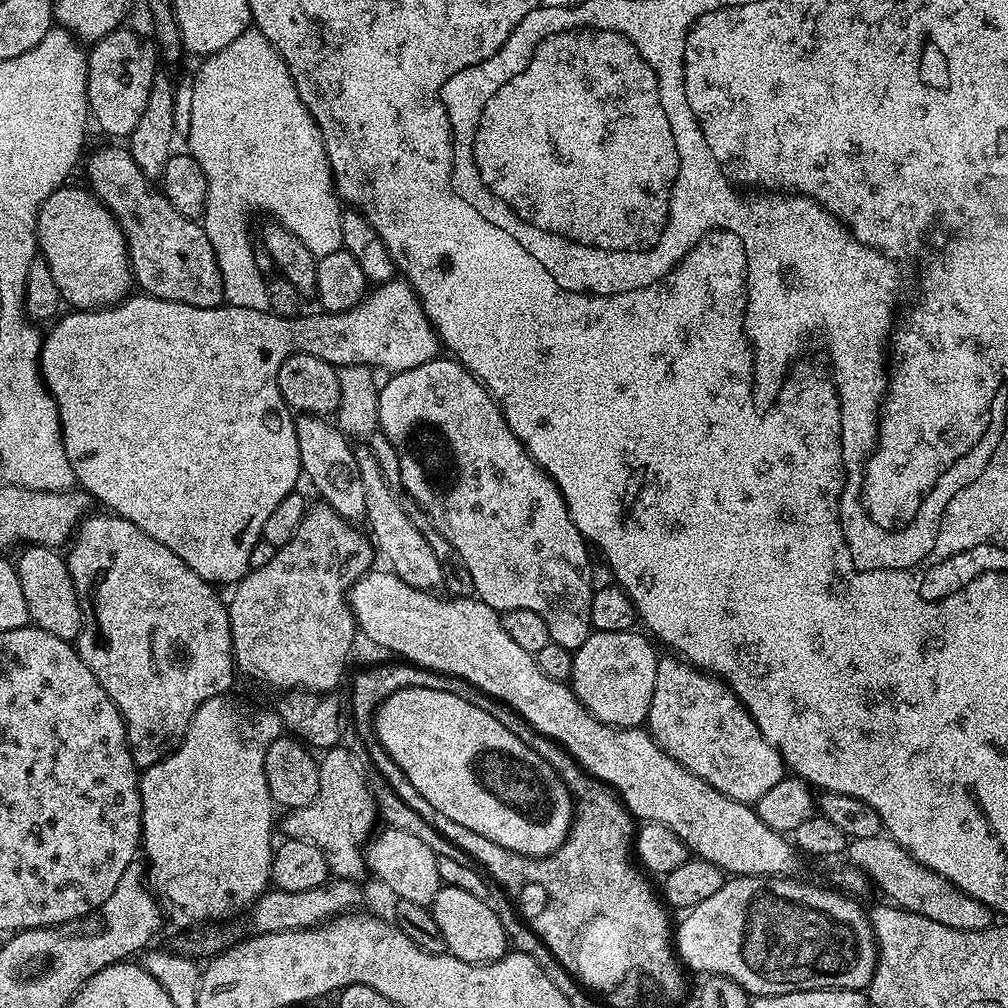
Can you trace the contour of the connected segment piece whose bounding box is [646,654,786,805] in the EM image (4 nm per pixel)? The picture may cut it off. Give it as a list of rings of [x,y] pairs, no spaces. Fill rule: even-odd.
[[[664,654],[658,659],[658,674],[654,678],[654,694],[646,728],[658,747],[670,754],[674,762],[714,786],[714,790],[743,804],[755,805],[756,800],[766,794],[766,790],[778,786],[778,782],[786,775],[780,751],[770,746],[766,738],[762,738],[762,730],[758,730],[754,718],[750,718],[748,711],[740,705],[740,699],[728,689],[728,685],[675,654]]]

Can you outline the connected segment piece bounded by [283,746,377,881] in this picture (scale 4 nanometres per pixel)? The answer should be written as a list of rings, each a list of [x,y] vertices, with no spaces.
[[[344,746],[329,748],[319,757],[320,769],[320,794],[312,804],[305,808],[294,808],[287,813],[284,820],[284,836],[290,840],[301,840],[310,842],[324,851],[324,857],[328,863],[329,873],[337,880],[361,879],[360,875],[366,872],[366,841],[373,835],[376,824],[376,800],[372,797],[372,792],[368,789],[368,784],[364,781],[364,776],[360,773],[358,765],[352,761],[350,753]]]

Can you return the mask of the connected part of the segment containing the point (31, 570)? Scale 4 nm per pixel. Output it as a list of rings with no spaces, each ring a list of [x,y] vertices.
[[[37,544],[21,547],[19,552],[20,557],[15,557],[14,567],[22,582],[22,594],[26,597],[29,621],[35,627],[46,630],[46,634],[54,634],[54,638],[76,641],[84,619],[67,559],[57,549]]]

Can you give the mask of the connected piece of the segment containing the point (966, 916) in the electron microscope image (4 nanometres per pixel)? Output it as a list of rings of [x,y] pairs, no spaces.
[[[887,834],[851,841],[846,849],[847,856],[847,863],[864,873],[875,887],[877,884],[897,908],[922,914],[922,918],[930,918],[930,922],[942,922],[942,926],[950,926],[950,930],[969,932],[993,927],[994,913],[991,908],[978,902],[978,898],[970,898],[970,894],[958,890],[958,886],[942,878],[942,874],[934,874],[934,870],[922,866],[922,862],[918,862]]]

